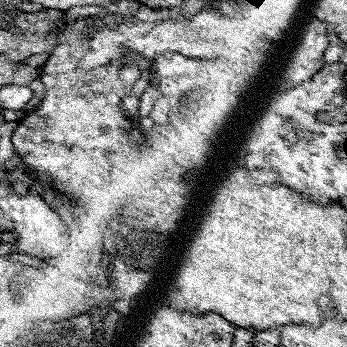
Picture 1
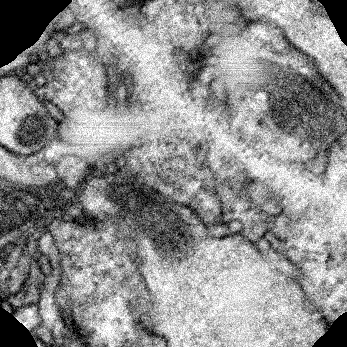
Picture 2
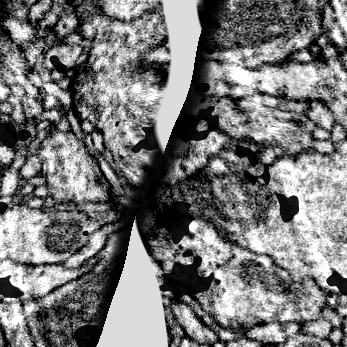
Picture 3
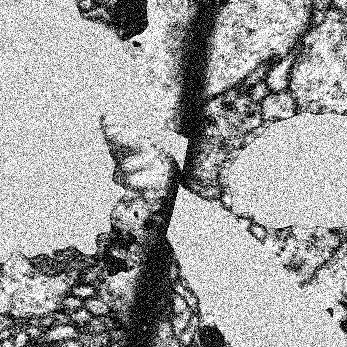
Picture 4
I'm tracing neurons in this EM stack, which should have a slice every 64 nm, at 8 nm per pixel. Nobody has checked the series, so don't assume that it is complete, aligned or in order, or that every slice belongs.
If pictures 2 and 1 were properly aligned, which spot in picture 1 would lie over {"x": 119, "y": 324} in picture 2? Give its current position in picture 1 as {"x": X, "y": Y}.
{"x": 168, "y": 327}

